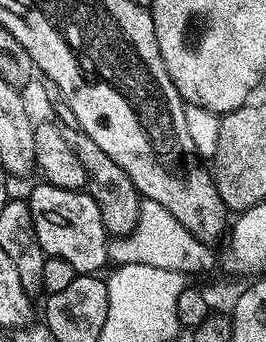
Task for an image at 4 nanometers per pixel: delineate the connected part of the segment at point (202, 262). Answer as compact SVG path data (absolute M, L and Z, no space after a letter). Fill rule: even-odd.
M143 199L138 225L130 236L115 239L109 245L109 258L117 265L143 264L175 270L184 275L203 273L216 266L217 259L202 240L194 236L165 207L154 200Z

